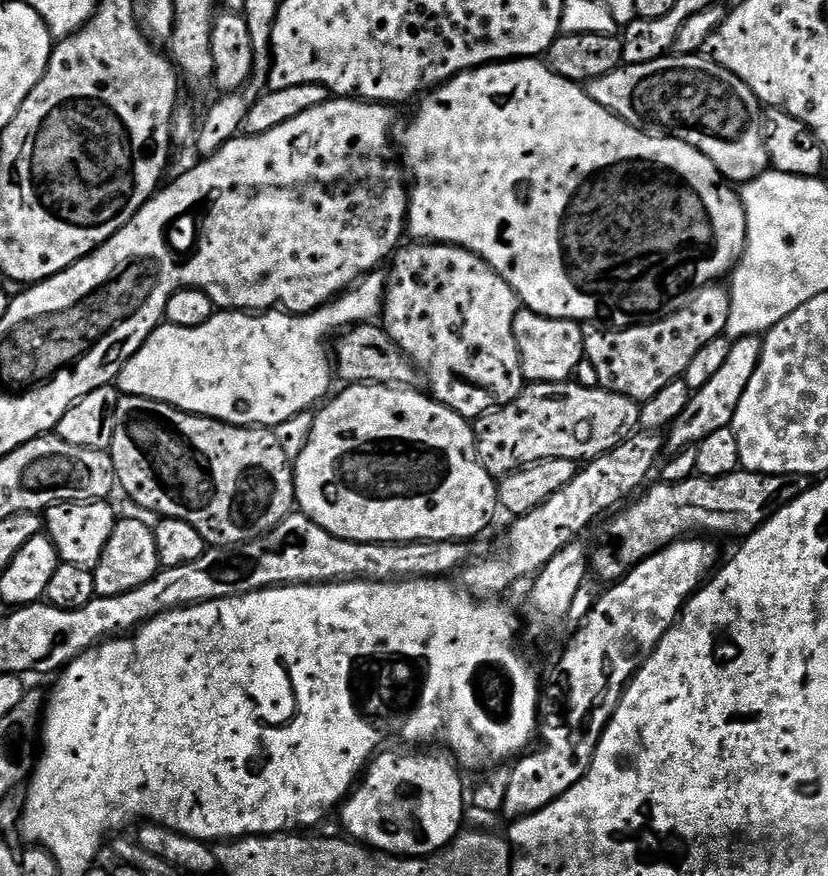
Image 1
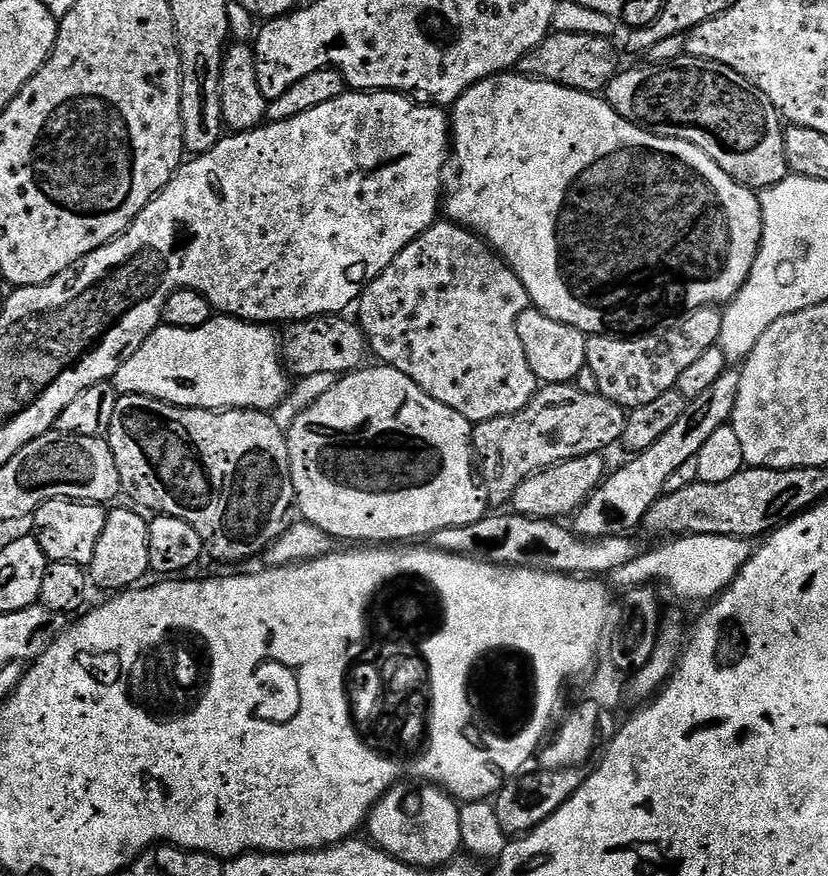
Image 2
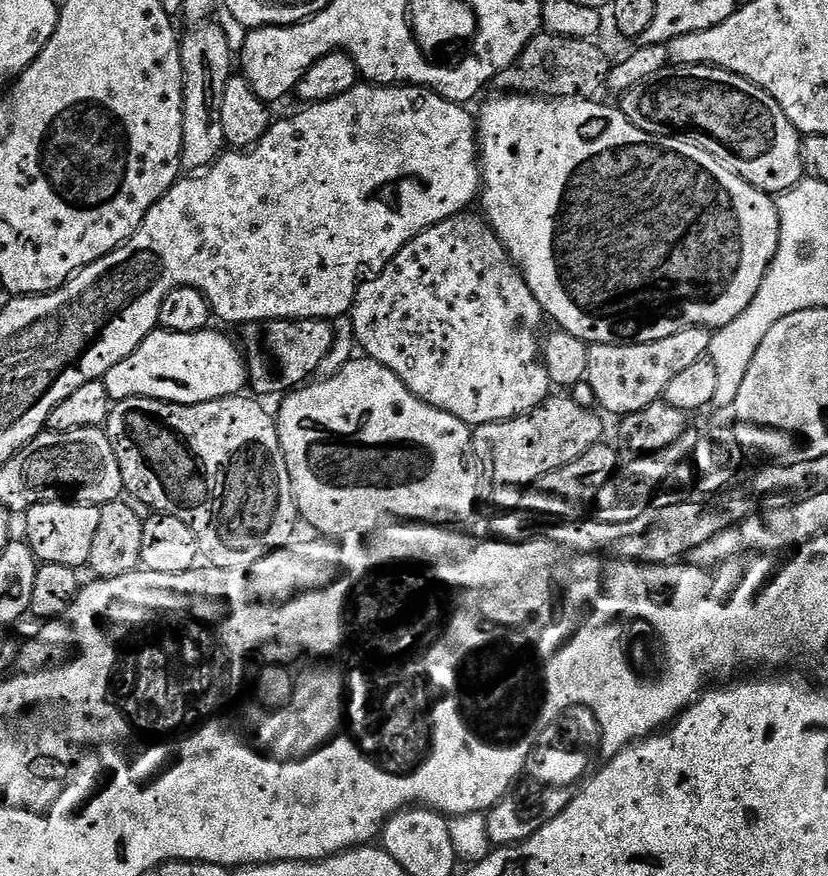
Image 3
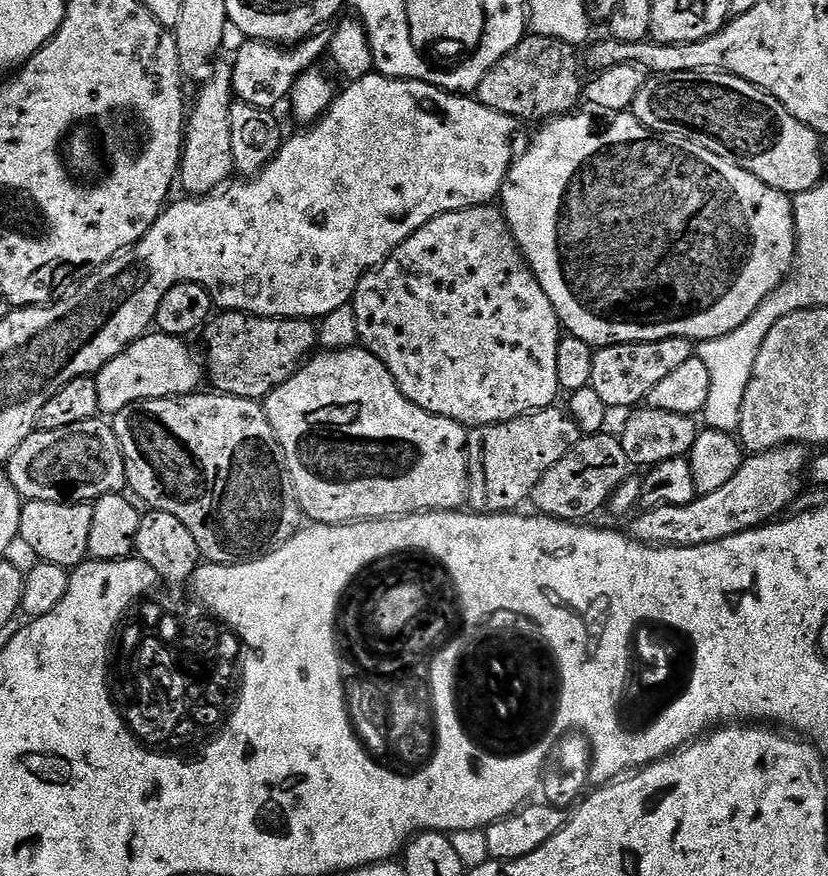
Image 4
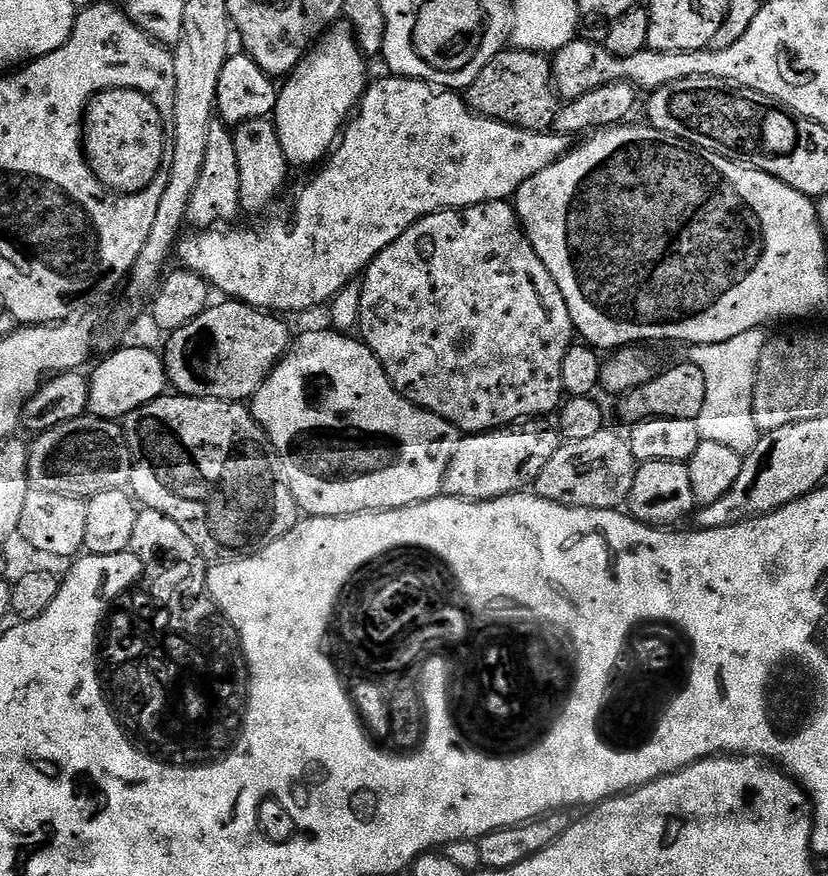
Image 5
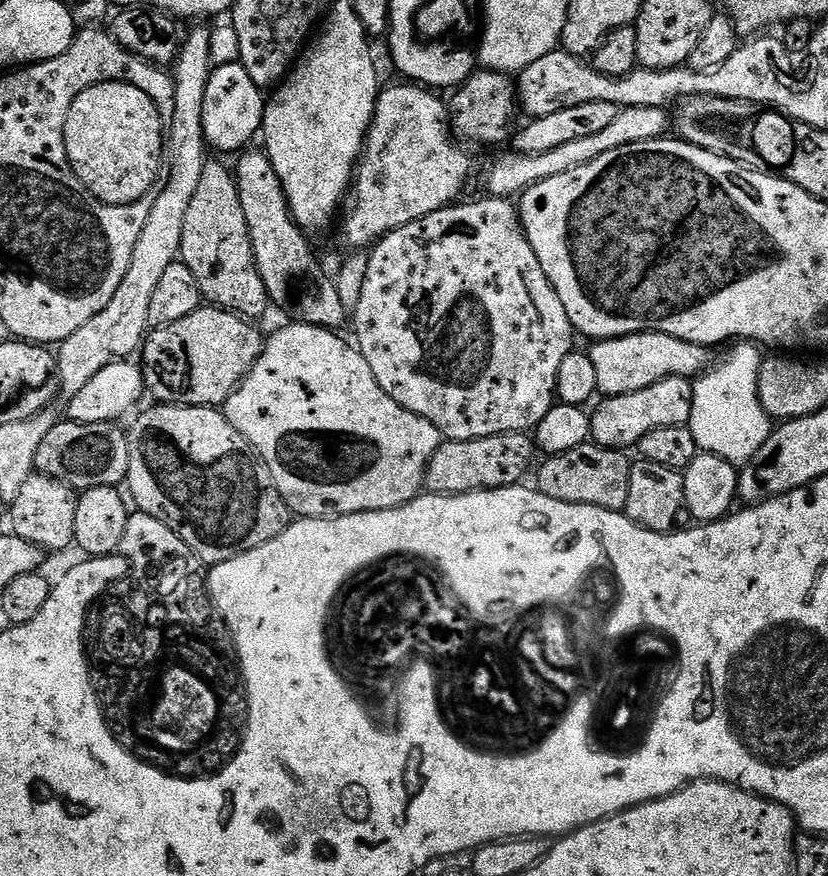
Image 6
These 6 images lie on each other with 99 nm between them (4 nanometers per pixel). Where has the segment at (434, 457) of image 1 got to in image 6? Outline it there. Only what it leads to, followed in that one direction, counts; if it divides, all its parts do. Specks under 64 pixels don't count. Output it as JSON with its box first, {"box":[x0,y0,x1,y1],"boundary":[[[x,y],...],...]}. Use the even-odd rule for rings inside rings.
{"box":[222,322,442,520],"boundary":[[[288,322],[285,328],[278,329],[272,337],[264,340],[264,351],[256,359],[256,365],[250,369],[243,382],[233,390],[230,398],[222,406],[230,426],[234,426],[234,430],[238,430],[238,434],[242,434],[242,438],[248,440],[248,445],[255,450],[260,456],[260,461],[270,470],[274,486],[278,486],[278,494],[282,494],[282,498],[288,503],[289,513],[296,515],[297,512],[300,518],[309,520],[343,518],[355,512],[381,512],[408,504],[421,495],[428,463],[432,461],[432,456],[440,449],[442,443],[440,431],[433,424],[426,422],[426,418],[398,406],[398,402],[394,402],[394,398],[390,398],[390,394],[386,394],[386,390],[378,386],[374,370],[370,370],[370,362],[366,362],[359,348],[349,341],[348,344],[333,329]]]}

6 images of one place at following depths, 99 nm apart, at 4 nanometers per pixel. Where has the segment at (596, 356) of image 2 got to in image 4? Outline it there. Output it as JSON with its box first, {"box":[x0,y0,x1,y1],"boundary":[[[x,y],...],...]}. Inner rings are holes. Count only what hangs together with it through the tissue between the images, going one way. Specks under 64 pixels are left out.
{"box":[590,338,694,410],"boundary":[[[666,338],[658,342],[638,342],[637,344],[607,344],[594,351],[594,366],[590,369],[590,387],[598,393],[598,398],[606,402],[610,410],[624,408],[632,410],[647,401],[650,390],[658,386],[668,375],[674,374],[694,354],[691,340]]]}

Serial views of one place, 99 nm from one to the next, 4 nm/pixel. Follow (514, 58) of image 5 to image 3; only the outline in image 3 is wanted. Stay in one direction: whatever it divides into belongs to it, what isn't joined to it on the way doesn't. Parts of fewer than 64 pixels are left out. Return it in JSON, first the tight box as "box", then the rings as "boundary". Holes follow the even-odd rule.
{"box":[495,30,610,98],"boundary":[[[544,30],[535,36],[522,50],[520,57],[509,68],[496,73],[495,87],[504,94],[527,94],[563,98],[577,96],[596,98],[605,91],[610,71],[610,59],[596,45],[595,39],[575,40],[565,36],[554,36]]]}

